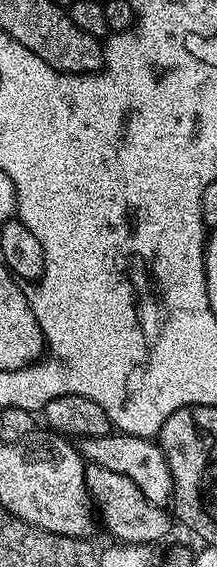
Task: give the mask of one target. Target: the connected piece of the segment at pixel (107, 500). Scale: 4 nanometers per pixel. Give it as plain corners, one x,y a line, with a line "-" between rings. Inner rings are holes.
87,464
86,490
94,502
97,520
106,524
106,529
115,537
115,542
154,547
158,545
157,541
162,541
169,535
171,514
163,506
149,502
136,483
124,475

